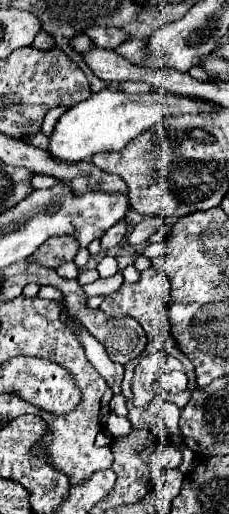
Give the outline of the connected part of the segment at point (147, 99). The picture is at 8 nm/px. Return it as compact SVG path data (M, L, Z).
M101 90L91 94L89 100L69 108L59 122L55 124L53 134L49 136L47 152L51 158L59 162L83 162L89 160L97 152L113 152L121 150L129 144L129 140L137 138L141 132L155 126L165 114L199 114L199 112L213 112L213 104L205 100L193 98L179 98L179 96L157 96L155 92L147 94L125 94L117 90Z

